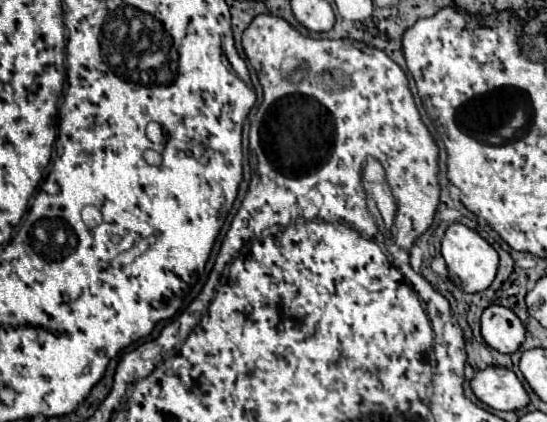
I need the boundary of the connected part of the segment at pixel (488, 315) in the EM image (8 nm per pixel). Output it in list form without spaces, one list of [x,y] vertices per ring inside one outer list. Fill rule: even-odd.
[[[489,305],[481,315],[481,335],[489,347],[501,353],[515,353],[525,339],[525,327],[511,309]]]

